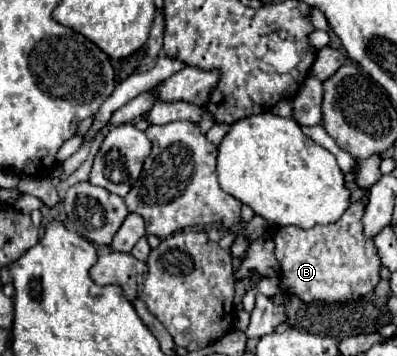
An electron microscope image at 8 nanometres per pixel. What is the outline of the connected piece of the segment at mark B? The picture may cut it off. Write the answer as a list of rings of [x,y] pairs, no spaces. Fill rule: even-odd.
[[[366,200],[354,202],[344,216],[330,226],[314,226],[310,230],[284,226],[274,232],[276,258],[282,264],[282,278],[288,294],[296,294],[304,302],[346,302],[374,290],[380,280],[380,258],[370,238],[362,234],[362,212]]]

